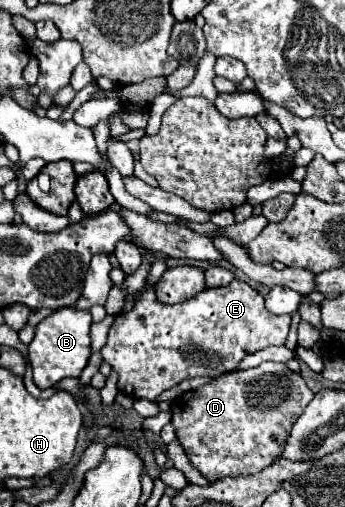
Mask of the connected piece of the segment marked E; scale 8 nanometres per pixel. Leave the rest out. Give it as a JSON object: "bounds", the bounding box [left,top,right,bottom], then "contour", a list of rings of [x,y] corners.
{"bounds":[101,280,291,402],"contour":[[[233,280],[229,286],[221,288],[207,288],[199,296],[185,300],[181,304],[161,304],[157,300],[155,284],[147,286],[135,296],[135,304],[129,312],[121,312],[115,316],[107,344],[101,348],[101,356],[107,364],[111,364],[111,370],[119,374],[117,388],[125,396],[131,398],[147,398],[151,402],[157,400],[157,396],[175,384],[195,378],[195,376],[219,376],[225,372],[231,372],[239,366],[239,362],[257,350],[263,350],[267,346],[281,346],[287,340],[291,316],[277,316],[271,314],[263,306],[261,294],[251,288],[243,280]]]}

